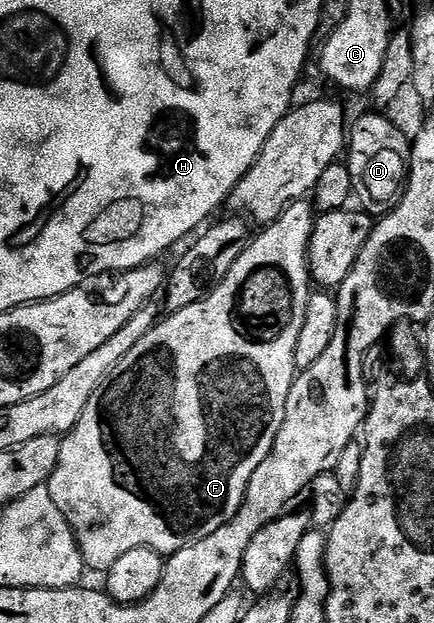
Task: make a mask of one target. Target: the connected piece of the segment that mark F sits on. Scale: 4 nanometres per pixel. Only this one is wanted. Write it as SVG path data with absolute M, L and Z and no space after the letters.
M308 199L294 200L289 209L274 220L272 224L262 227L261 233L254 235L248 246L239 254L239 262L231 266L227 278L215 286L215 290L203 302L195 302L195 306L187 306L187 310L166 315L158 319L157 325L131 349L131 354L111 370L111 374L91 394L91 402L87 402L87 410L79 418L79 422L61 441L59 462L55 466L53 476L47 485L51 498L55 498L55 506L73 527L77 535L77 545L81 548L81 557L85 559L86 569L108 573L110 566L119 562L123 554L136 548L154 548L162 554L172 554L215 534L219 526L231 522L235 514L239 514L245 505L247 486L251 482L251 474L259 470L263 458L271 454L271 446L275 446L275 438L283 426L285 407L289 391L299 369L295 366L295 342L299 342L299 330L303 330L303 314L307 314L307 302L311 295L311 277L309 275L309 239L315 223L314 205Z

